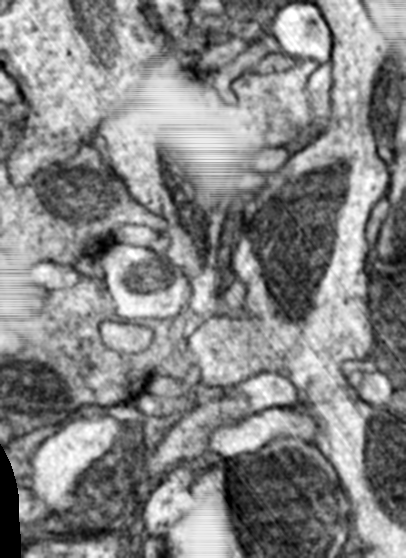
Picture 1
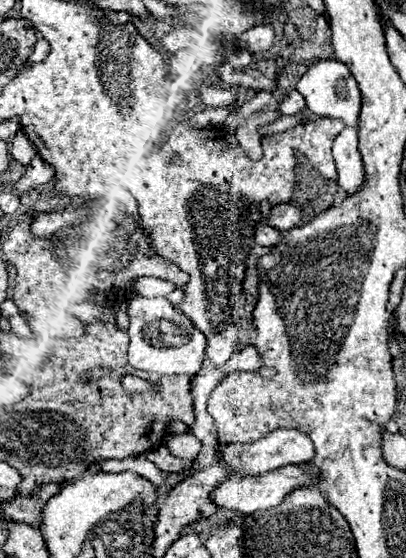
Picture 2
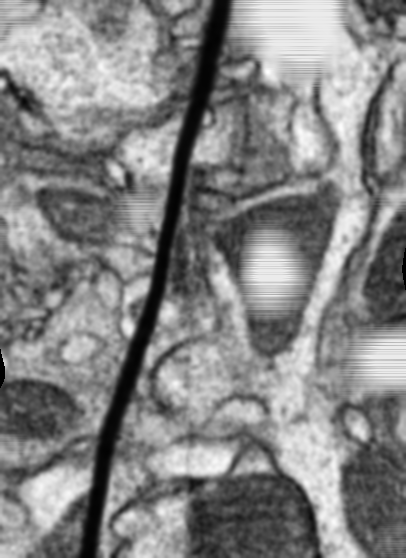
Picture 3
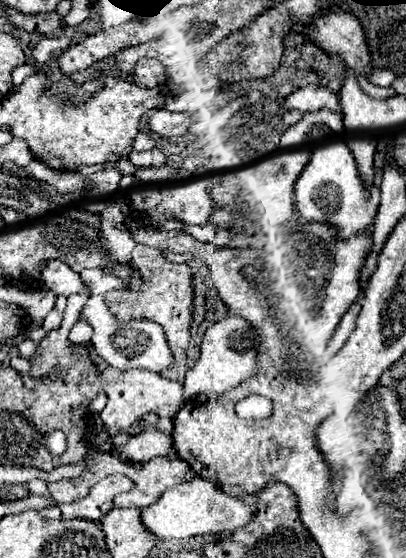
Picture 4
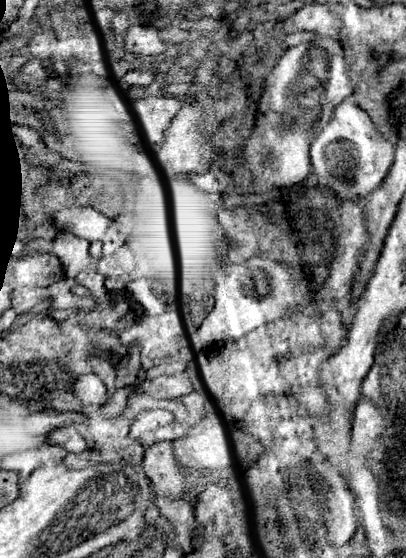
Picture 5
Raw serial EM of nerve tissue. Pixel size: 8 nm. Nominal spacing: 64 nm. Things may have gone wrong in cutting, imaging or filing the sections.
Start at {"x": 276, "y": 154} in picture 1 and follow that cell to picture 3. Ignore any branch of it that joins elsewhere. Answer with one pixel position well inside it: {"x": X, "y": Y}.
{"x": 227, "y": 183}

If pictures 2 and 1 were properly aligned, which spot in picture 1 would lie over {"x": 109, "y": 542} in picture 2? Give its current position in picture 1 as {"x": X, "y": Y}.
{"x": 92, "y": 490}

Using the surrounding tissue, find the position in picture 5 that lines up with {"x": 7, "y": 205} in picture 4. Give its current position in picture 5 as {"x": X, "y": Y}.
{"x": 23, "y": 124}

